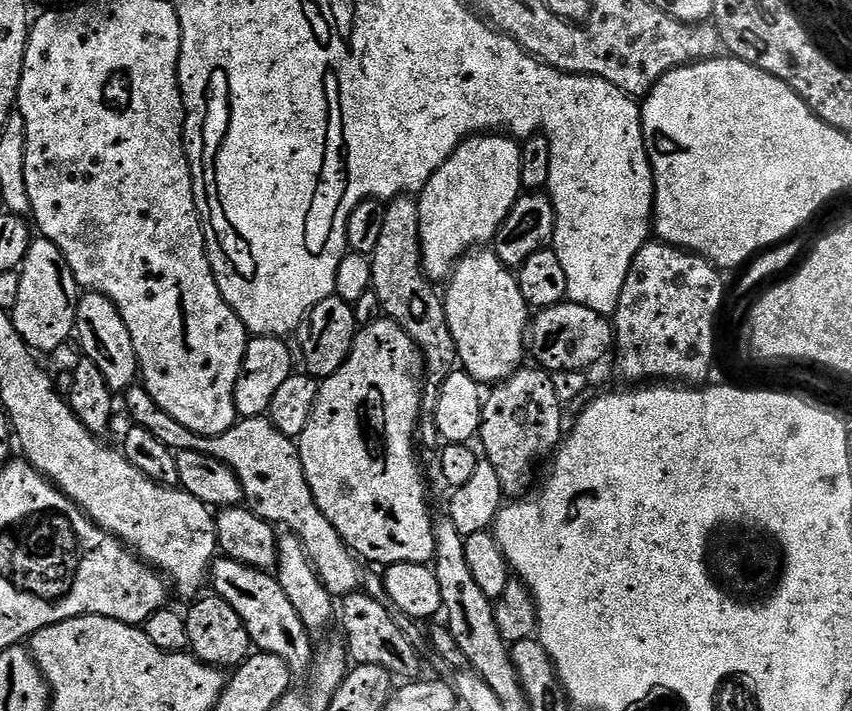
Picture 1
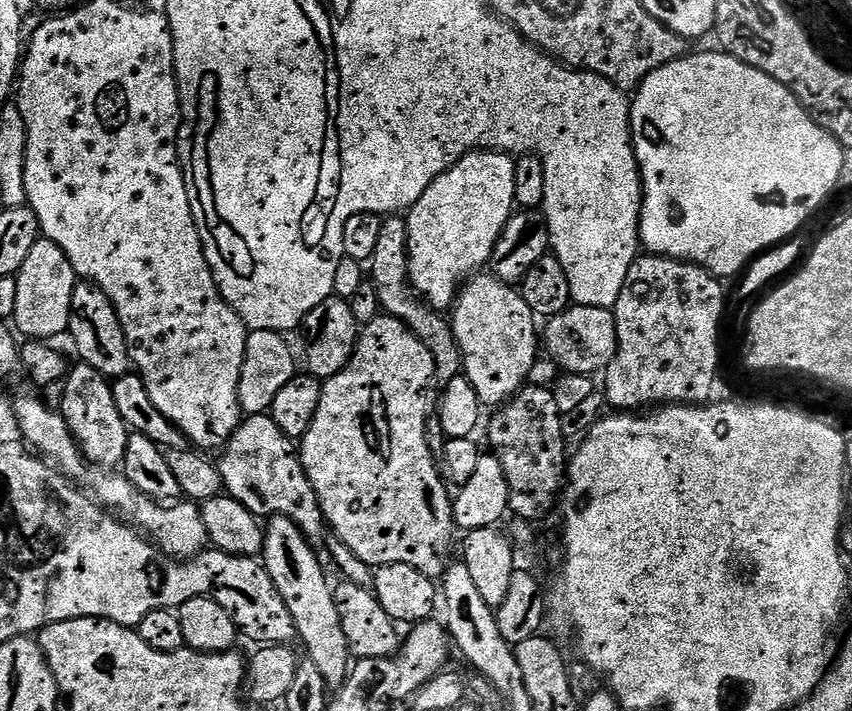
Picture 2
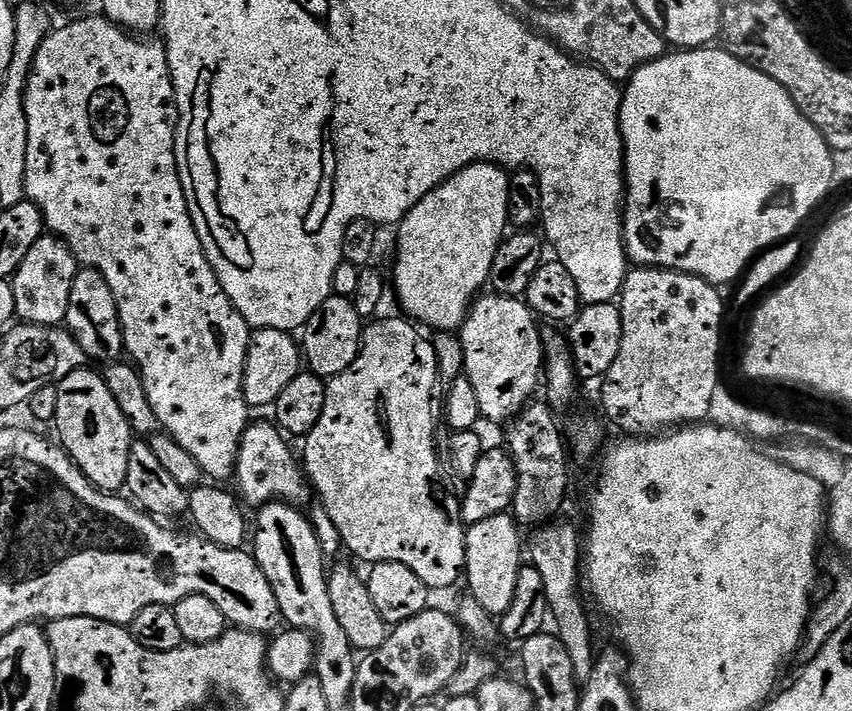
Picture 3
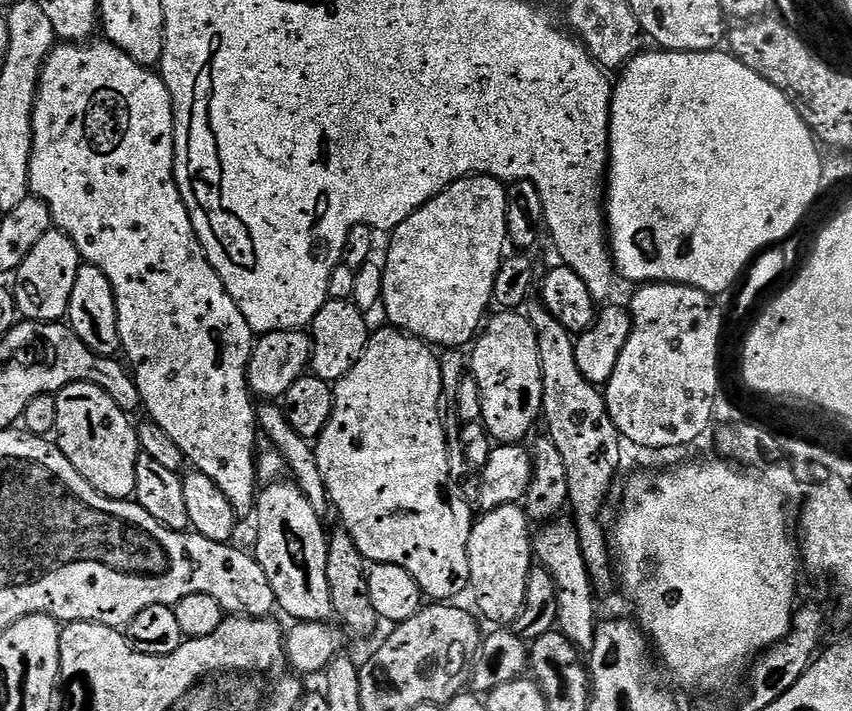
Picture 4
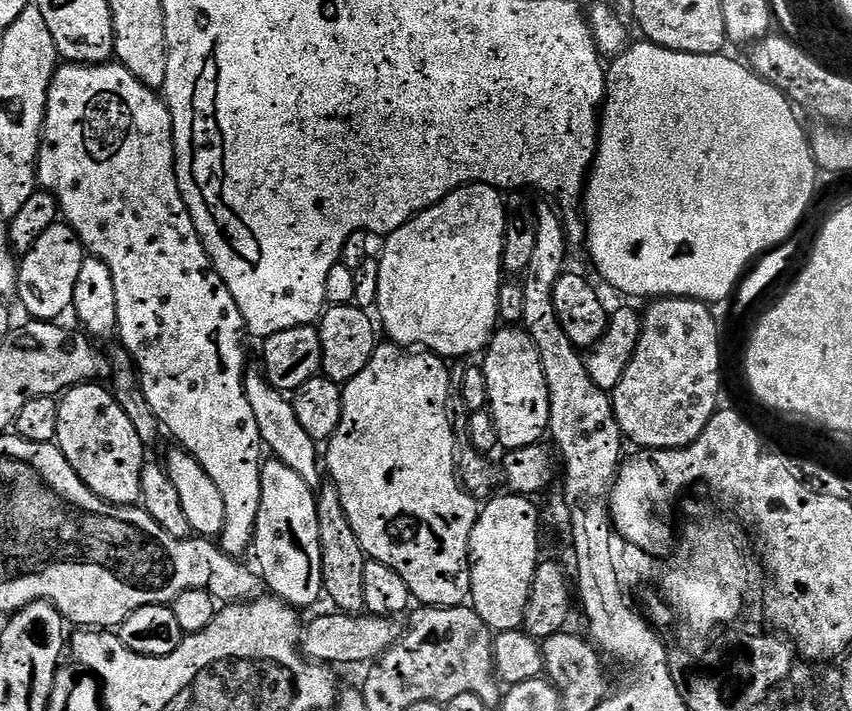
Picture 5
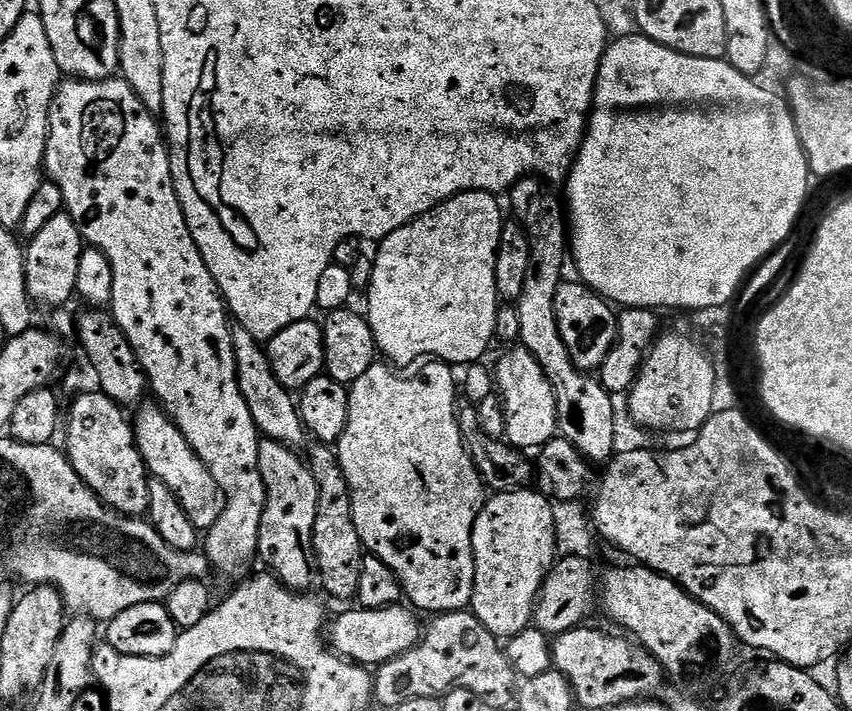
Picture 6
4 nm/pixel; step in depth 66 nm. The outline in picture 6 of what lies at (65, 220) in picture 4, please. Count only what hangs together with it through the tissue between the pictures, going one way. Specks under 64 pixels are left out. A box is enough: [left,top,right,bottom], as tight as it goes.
[44,78,264,582]

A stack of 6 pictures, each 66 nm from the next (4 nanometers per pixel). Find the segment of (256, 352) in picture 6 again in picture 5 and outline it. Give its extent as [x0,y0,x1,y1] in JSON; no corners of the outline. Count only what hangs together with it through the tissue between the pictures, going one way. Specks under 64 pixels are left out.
[244,368,324,490]

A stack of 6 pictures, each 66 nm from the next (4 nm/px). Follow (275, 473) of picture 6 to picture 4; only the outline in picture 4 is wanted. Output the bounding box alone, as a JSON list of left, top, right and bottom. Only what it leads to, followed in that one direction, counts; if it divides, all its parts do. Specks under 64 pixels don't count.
[256,482,333,621]

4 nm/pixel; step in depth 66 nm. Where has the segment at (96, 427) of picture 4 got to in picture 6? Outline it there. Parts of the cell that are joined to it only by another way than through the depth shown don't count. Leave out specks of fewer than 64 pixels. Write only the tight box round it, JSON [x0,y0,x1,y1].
[64,391,150,517]

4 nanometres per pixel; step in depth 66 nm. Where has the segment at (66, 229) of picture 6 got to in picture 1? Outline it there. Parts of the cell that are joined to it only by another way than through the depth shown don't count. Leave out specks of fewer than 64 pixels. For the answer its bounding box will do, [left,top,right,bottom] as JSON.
[10,238,78,353]

